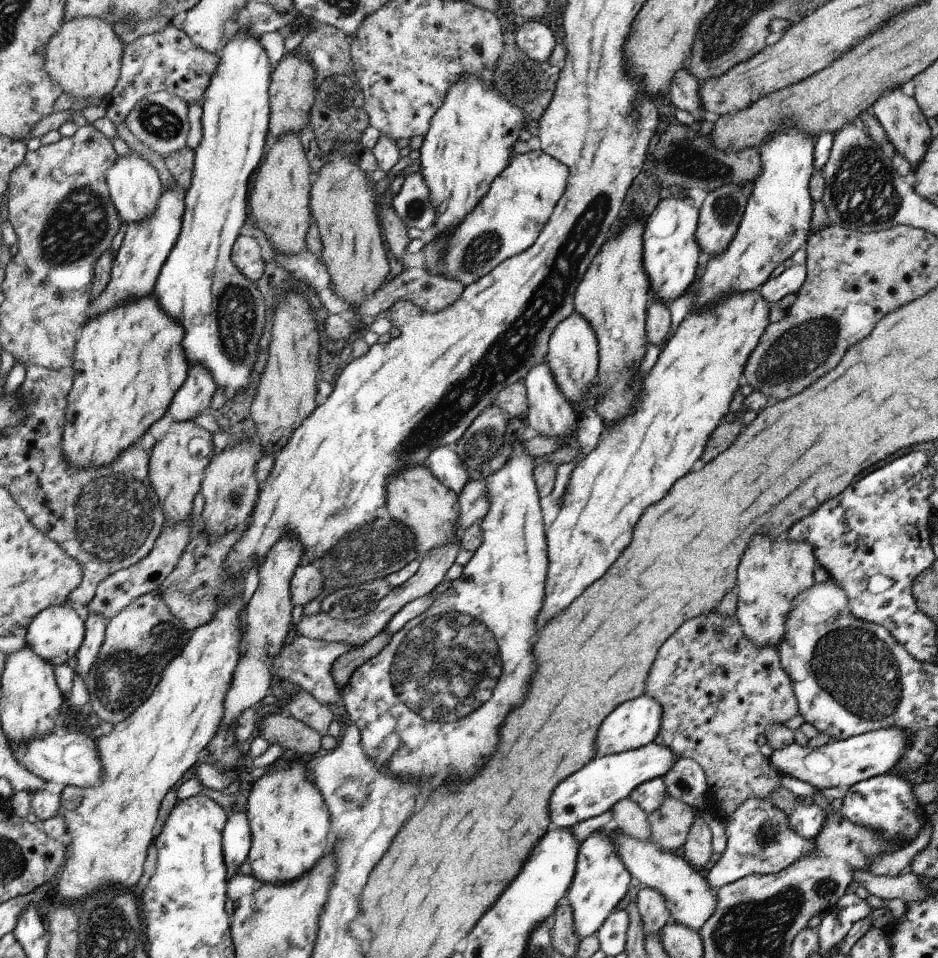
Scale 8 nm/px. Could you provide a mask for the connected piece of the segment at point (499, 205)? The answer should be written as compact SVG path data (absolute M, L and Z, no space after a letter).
M531 150L527 154L514 153L486 195L457 227L436 235L432 242L422 248L425 270L468 287L502 262L525 252L534 244L564 195L569 175L568 166L542 150Z

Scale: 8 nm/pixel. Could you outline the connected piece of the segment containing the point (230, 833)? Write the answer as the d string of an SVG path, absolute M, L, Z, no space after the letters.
M236 811L228 814L222 834L222 852L228 868L233 871L229 873L231 878L239 872L239 867L248 859L251 851L252 832L246 812Z

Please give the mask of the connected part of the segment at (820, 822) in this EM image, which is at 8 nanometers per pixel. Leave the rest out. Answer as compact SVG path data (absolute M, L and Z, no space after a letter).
M813 803L811 806L797 805L795 812L789 816L791 828L806 839L816 839L827 820L824 808Z

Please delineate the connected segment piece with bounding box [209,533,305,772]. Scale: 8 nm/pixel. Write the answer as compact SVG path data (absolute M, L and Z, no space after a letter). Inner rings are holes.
M286 533L275 543L275 547L267 553L265 560L258 568L260 584L246 606L247 632L243 640L247 643L247 650L244 657L239 658L238 668L225 700L225 716L209 749L211 760L215 765L220 765L221 771L228 767L233 772L236 768L236 760L241 756L231 736L233 726L245 711L258 705L260 700L264 700L268 686L271 686L274 677L271 674L271 665L279 654L280 648L285 644L284 638L292 622L290 580L300 566L304 550L303 544L294 533Z

